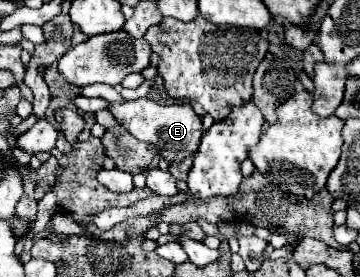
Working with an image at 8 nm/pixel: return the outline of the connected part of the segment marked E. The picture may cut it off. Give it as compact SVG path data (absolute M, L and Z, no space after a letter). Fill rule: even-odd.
M140 98L140 100L132 100L132 102L124 102L124 104L110 104L110 112L114 114L114 118L140 142L152 144L158 150L166 150L166 160L172 164L178 160L184 160L186 156L194 156L198 152L198 144L202 138L202 118L192 110L190 104L172 104L172 106L164 106L158 104L154 100L148 98Z

